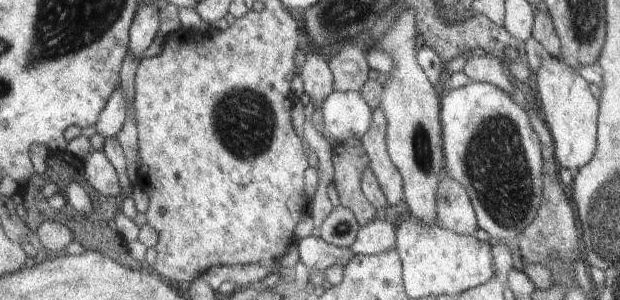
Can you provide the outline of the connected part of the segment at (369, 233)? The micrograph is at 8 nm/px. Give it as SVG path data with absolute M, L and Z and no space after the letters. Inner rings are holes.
M376 219L368 225L361 226L351 251L356 255L377 255L397 248L396 228L385 219Z

